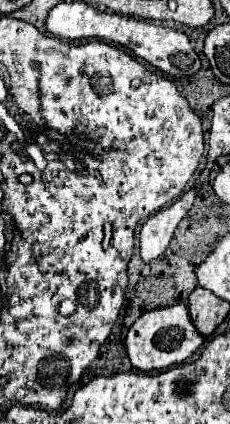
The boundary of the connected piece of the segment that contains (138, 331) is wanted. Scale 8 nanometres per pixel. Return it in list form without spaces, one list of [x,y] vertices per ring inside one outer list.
[[[174,304],[168,308],[156,308],[156,310],[142,314],[128,330],[126,352],[128,352],[128,358],[136,370],[156,372],[156,370],[170,368],[174,364],[184,362],[200,348],[202,342],[204,342],[204,338],[194,328],[190,314],[188,314],[188,306]]]

